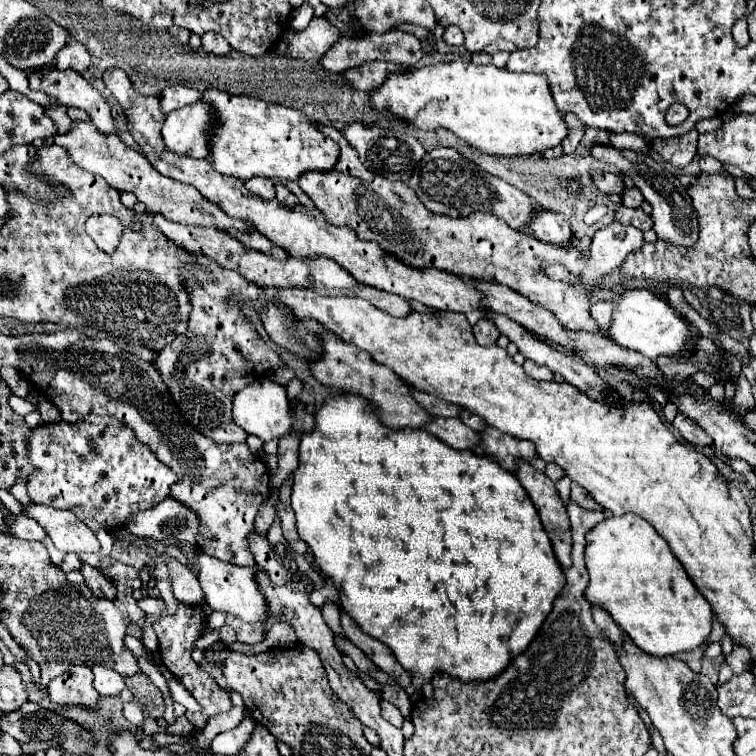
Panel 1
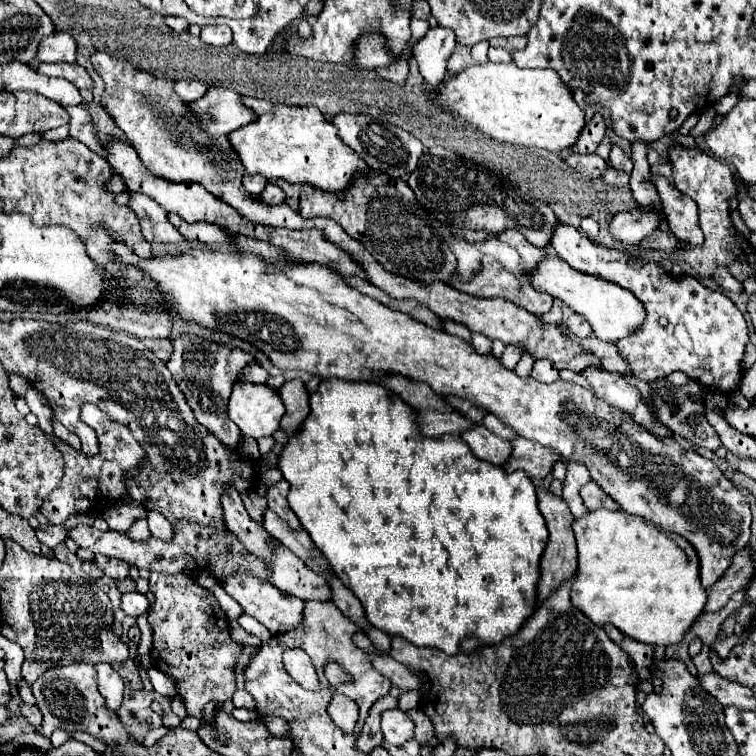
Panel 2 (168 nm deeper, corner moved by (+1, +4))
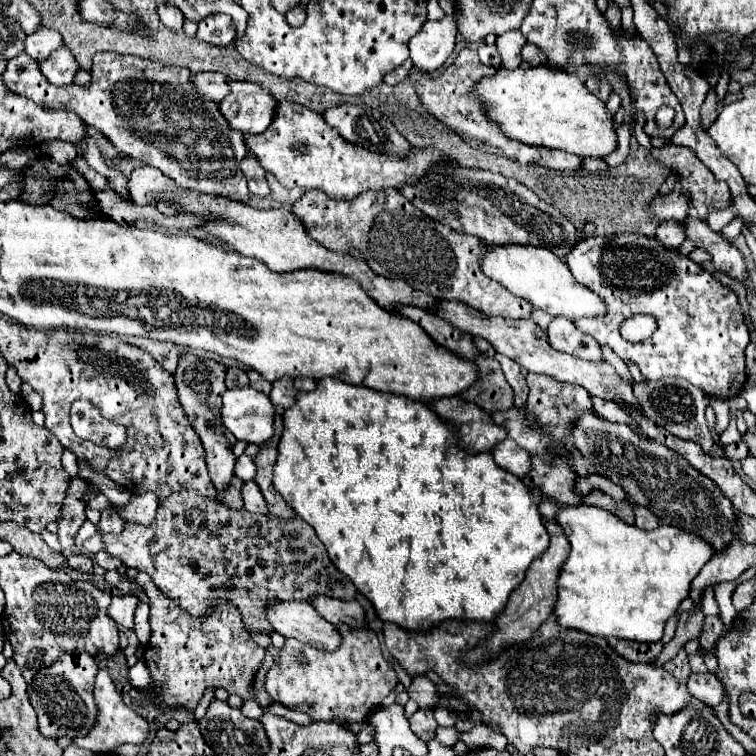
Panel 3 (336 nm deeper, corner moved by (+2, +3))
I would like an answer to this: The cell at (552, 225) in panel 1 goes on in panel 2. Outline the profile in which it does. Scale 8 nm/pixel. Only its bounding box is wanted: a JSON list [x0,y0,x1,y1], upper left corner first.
[551,223,749,391]

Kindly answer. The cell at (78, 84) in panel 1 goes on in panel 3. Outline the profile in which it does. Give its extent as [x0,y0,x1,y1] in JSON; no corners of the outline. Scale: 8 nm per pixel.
[40,46,78,86]

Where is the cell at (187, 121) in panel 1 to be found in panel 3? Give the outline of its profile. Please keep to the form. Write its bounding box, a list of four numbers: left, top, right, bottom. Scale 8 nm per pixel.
[220,80,278,134]

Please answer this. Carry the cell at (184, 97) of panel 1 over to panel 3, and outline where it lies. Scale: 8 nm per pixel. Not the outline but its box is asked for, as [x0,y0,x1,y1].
[192,72,230,102]

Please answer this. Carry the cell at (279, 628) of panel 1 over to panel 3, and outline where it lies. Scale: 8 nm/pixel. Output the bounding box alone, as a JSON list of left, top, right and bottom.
[242,480,268,514]

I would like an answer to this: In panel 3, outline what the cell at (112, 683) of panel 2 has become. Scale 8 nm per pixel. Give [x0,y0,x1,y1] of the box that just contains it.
[73,670,148,754]

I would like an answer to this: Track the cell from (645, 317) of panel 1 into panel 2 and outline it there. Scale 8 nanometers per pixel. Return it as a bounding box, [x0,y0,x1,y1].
[531,255,647,341]

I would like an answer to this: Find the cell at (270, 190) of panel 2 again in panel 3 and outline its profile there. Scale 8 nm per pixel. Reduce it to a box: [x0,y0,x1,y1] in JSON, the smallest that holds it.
[248,180,270,196]

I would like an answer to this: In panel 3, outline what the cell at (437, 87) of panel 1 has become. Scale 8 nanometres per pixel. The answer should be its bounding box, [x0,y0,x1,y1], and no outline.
[474,66,618,158]

